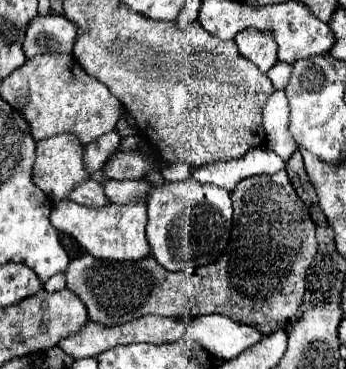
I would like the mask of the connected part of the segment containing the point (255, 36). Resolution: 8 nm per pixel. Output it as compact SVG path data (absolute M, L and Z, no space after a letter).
M244 29L234 37L238 51L242 57L250 59L260 67L260 71L268 71L278 59L276 59L276 45L270 35L264 35L256 29Z

